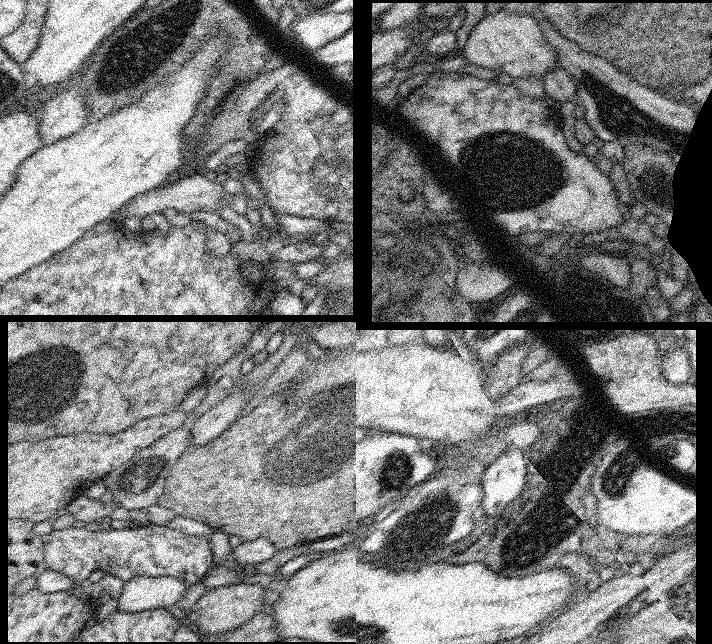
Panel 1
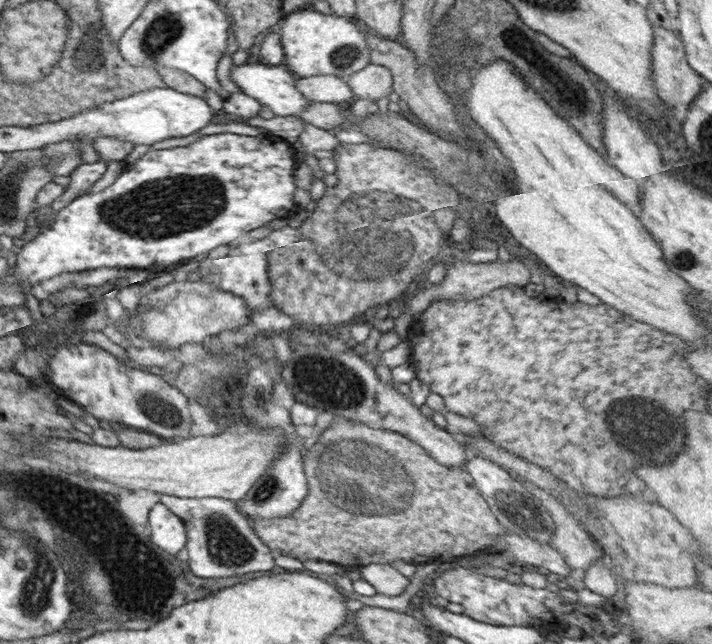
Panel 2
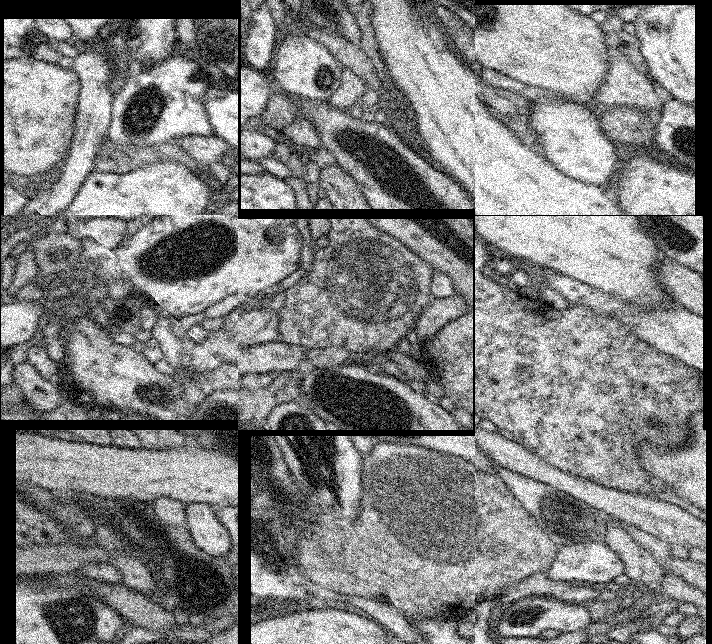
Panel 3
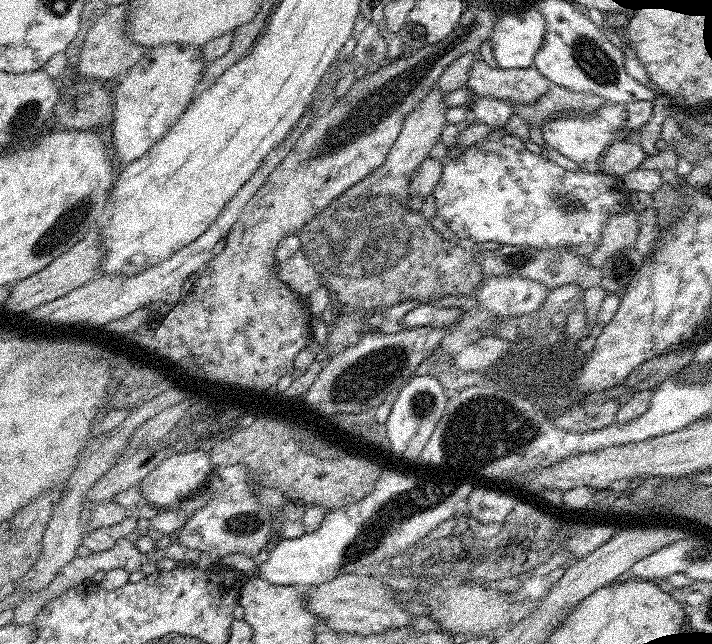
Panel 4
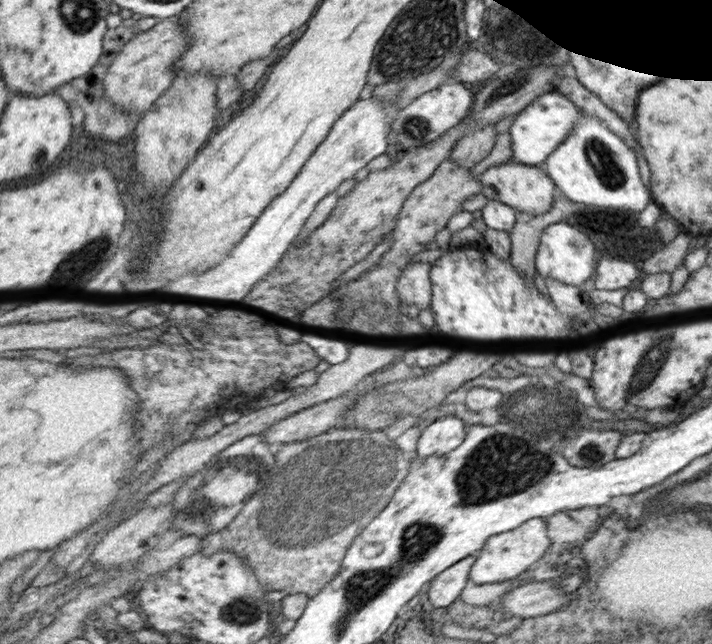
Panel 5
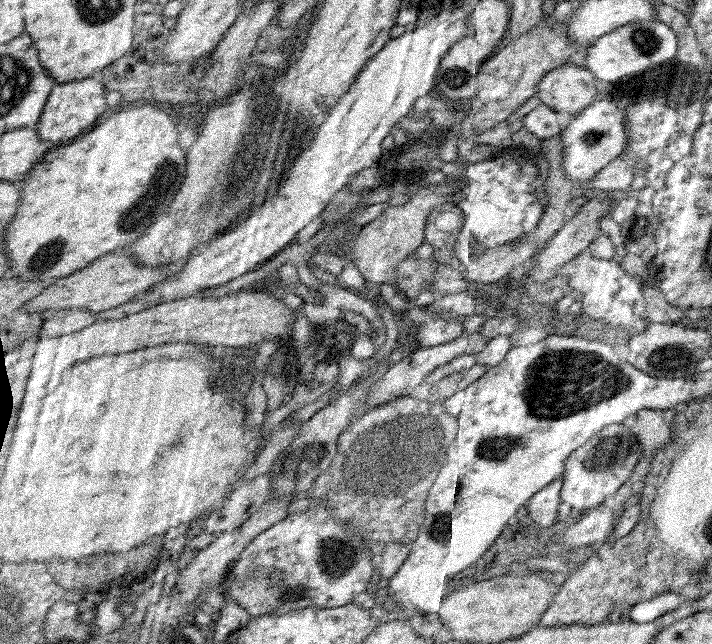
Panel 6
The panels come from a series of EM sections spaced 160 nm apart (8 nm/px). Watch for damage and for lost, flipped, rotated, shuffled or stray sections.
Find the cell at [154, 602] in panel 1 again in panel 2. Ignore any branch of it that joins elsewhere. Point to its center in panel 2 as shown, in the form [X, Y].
[513, 640]

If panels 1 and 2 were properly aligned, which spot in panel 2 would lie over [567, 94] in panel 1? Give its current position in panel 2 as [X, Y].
[110, 142]

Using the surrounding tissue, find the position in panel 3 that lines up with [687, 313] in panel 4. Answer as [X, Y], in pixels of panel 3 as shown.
[56, 340]

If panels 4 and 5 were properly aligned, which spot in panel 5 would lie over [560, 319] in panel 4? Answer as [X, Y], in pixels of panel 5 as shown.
[556, 371]

